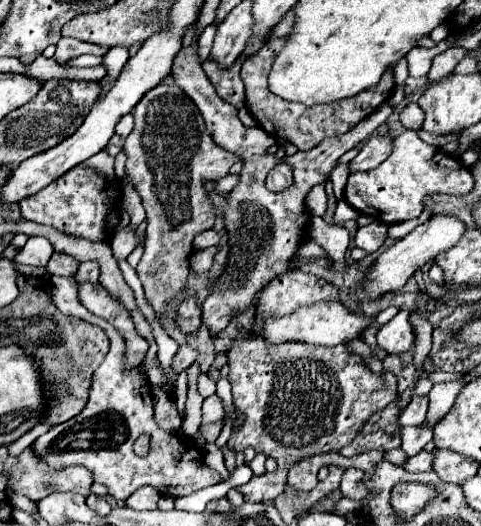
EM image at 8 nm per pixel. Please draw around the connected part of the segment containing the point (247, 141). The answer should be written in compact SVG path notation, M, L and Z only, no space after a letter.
M192 25L186 31L186 41L182 43L182 53L178 53L178 57L174 59L172 77L178 83L178 87L182 91L186 91L188 97L200 109L200 113L206 121L206 129L212 135L214 143L218 147L238 155L240 161L244 163L244 167L240 171L240 181L226 195L226 203L222 207L226 233L228 233L228 249L230 249L228 259L226 259L226 267L224 267L224 273L212 283L212 293L202 303L202 323L206 325L206 329L214 337L226 329L226 325L230 323L232 317L248 311L250 305L254 305L258 301L260 291L274 277L294 269L292 267L294 255L300 249L300 245L308 233L308 225L310 225L310 217L312 217L310 209L304 203L308 191L326 179L326 173L330 173L330 169L334 169L338 157L342 157L348 149L360 145L364 139L368 139L368 135L372 131L376 131L376 127L382 125L390 117L392 107L388 103L384 103L370 117L366 117L366 121L360 121L354 129L350 129L350 133L324 139L322 143L318 143L310 151L298 151L296 155L286 157L286 161L290 161L294 167L294 183L284 191L272 193L264 187L264 179L266 179L268 171L278 163L278 159L274 155L268 155L266 149L272 147L276 143L276 139L272 135L268 135L266 131L262 131L260 127L248 129L240 123L238 109L234 105L228 105L226 101L222 101L216 95L206 73L202 71L200 59L196 53L198 53L198 43L194 41L194 25Z

